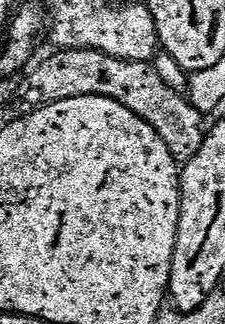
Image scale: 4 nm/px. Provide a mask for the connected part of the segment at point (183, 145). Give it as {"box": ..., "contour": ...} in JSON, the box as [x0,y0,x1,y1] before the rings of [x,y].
{"box":[17,48,209,162],"contour":[[[92,48],[55,50],[48,60],[41,60],[26,73],[27,81],[17,88],[17,100],[28,104],[28,109],[34,110],[45,104],[78,96],[104,96],[121,102],[137,113],[145,123],[153,126],[167,149],[175,155],[176,161],[185,162],[193,158],[197,150],[201,150],[209,129],[206,123],[203,125],[204,113],[184,93],[173,90],[173,86],[169,86],[161,78],[154,63],[146,60],[122,60]]]}

